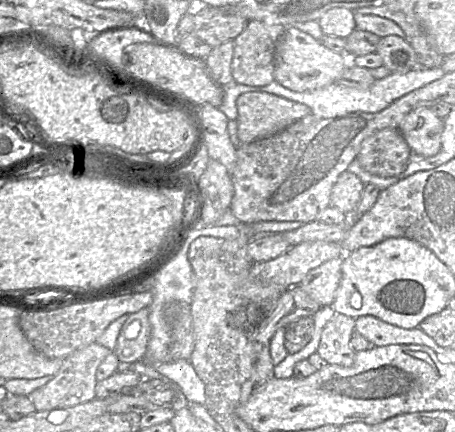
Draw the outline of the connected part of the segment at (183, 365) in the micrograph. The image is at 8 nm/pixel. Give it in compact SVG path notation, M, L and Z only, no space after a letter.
M189 360L162 362L156 369L179 387L184 394L185 403L205 405L205 385Z

